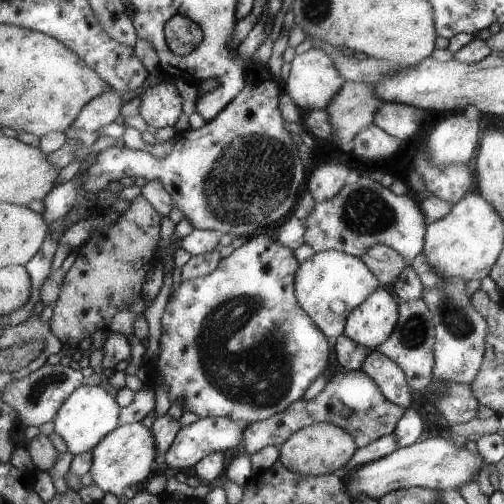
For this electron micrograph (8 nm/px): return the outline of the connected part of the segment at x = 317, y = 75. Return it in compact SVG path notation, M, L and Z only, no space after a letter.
M314 46L292 60L290 75L285 82L285 92L303 113L312 110L325 110L340 94L347 81L349 80L342 75L333 55L330 55L324 48Z

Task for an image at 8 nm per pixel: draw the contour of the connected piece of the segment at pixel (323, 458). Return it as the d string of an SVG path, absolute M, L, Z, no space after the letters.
M313 423L298 430L280 446L280 461L291 471L306 475L328 475L343 469L358 451L356 438L344 428L331 423Z

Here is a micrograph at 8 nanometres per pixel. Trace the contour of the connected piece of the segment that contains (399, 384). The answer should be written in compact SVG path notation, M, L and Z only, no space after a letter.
M373 351L363 363L365 371L380 387L381 392L405 410L413 402L412 388L409 386L405 371L381 351Z

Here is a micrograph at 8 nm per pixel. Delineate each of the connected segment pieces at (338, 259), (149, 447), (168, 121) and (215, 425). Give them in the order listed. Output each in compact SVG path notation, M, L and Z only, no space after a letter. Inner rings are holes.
M338 250L319 251L312 259L300 263L296 278L296 295L300 305L329 337L338 339L346 331L349 315L383 286L380 278L361 257ZM333 302L343 302L345 310L333 312Z
M144 421L119 425L91 451L89 474L101 490L122 498L127 488L138 488L153 475L158 457L158 444L152 427Z
M161 82L142 96L140 108L142 118L150 127L175 126L183 114L183 96L174 82Z
M202 417L181 428L168 452L165 453L166 464L177 470L195 467L202 458L208 457L212 452L237 448L244 440L245 429L246 426L243 426L241 421L236 422L229 417Z

